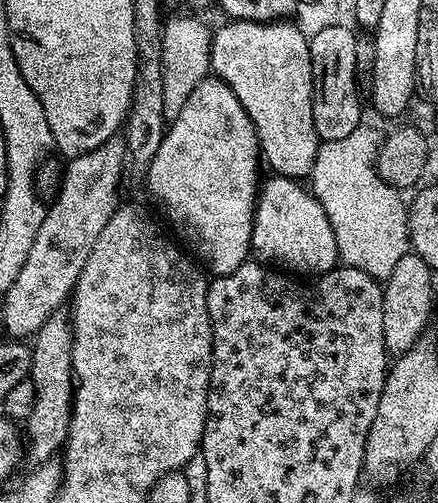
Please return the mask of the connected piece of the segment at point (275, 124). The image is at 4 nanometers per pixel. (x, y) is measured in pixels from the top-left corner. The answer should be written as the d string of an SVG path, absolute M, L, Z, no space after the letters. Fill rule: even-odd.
M237 19L235 21L225 22L225 27L215 28L212 37L212 65L211 70L214 72L215 78L223 79L226 85L230 85L230 89L238 101L242 101L242 105L246 109L246 113L250 117L250 121L256 130L256 136L260 141L260 154L263 162L268 163L273 168L271 169L277 175L285 175L287 179L295 179L304 181L311 176L314 169L314 161L316 154L320 148L321 141L316 136L314 129L314 113L312 112L312 62L310 61L310 49L308 48L309 36L303 35L298 28L295 27L295 22L292 21L277 21L275 23L252 23L248 19Z

